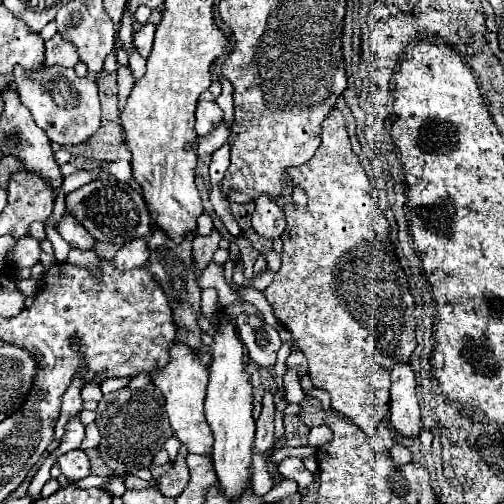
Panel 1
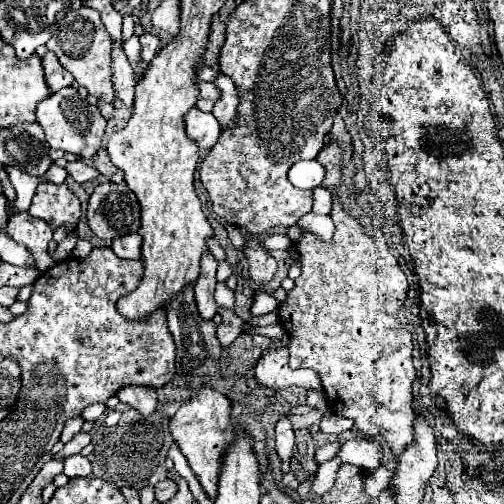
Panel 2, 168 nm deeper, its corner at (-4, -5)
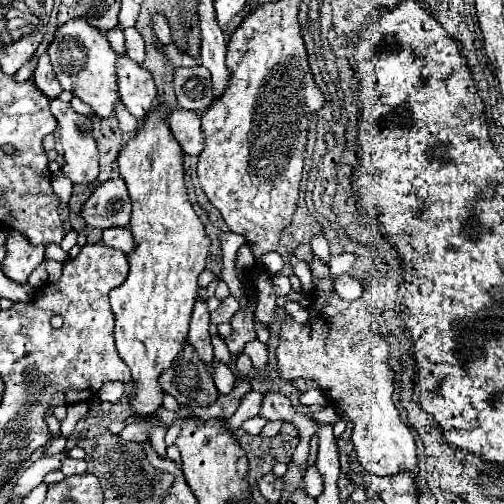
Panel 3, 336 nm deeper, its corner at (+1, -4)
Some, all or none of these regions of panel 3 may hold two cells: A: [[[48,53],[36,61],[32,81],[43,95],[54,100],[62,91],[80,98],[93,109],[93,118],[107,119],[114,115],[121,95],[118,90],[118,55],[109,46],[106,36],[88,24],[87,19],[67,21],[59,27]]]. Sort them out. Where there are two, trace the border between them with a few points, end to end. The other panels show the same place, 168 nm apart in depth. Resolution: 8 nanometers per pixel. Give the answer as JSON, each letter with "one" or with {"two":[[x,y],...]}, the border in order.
{"A":{"two":[[48,53],[54,76],[63,90]]}}

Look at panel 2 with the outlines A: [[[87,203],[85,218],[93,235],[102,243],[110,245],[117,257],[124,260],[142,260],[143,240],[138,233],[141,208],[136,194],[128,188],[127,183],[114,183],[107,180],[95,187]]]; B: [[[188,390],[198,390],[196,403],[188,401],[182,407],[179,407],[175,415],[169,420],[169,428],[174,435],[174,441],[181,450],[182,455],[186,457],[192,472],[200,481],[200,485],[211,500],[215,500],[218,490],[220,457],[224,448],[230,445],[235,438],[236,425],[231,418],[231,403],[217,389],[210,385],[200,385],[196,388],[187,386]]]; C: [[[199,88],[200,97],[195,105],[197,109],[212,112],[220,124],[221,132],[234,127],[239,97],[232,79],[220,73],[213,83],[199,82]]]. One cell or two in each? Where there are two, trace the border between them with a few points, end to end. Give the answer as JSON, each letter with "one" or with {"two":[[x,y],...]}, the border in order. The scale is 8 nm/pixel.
{"A":{"two":[[137,233],[131,232],[120,236],[110,244]]},"B":"one","C":{"two":[[213,81],[220,91],[220,96],[213,104],[211,111]]}}

